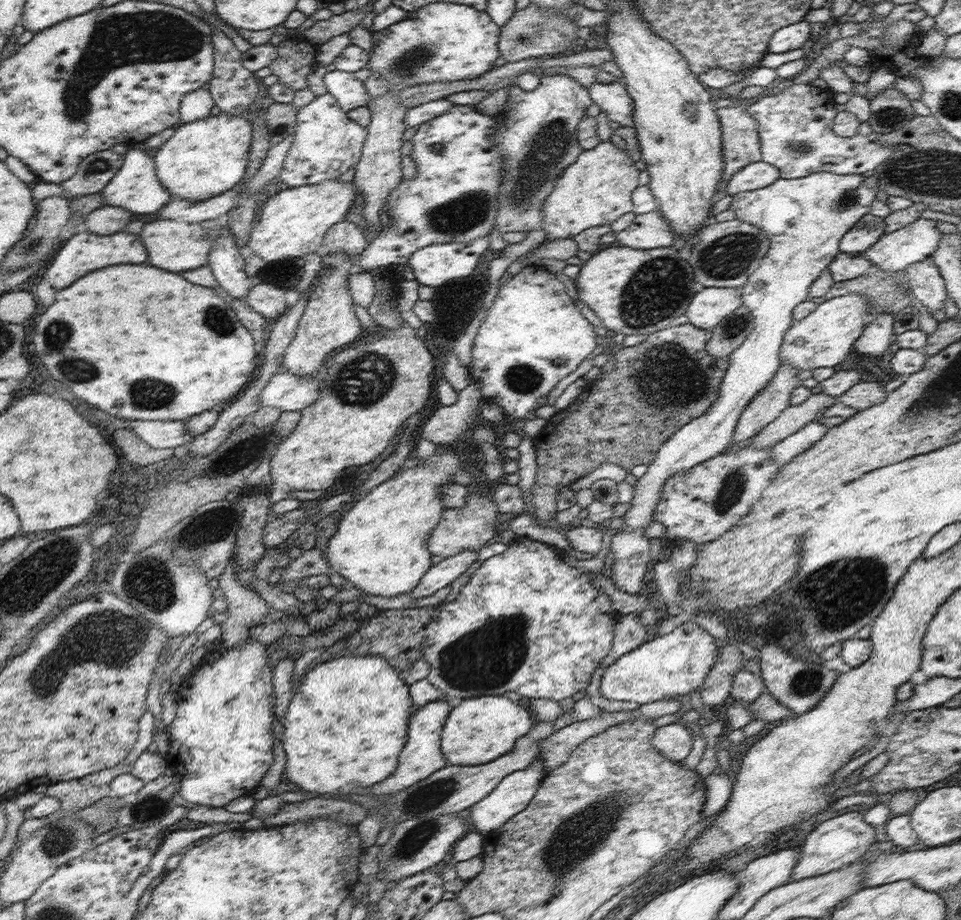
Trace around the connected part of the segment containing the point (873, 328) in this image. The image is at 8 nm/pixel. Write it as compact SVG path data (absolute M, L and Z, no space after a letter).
M880 313L866 324L858 340L853 344L855 350L865 356L884 356L891 346L893 337L893 313Z

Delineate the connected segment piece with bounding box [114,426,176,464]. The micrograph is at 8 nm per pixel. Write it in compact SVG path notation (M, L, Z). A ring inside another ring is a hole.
M123 428L114 431L116 444L122 448L122 452L127 460L134 464L150 464L165 458L170 458L176 453L173 449L158 449L140 439L131 428Z

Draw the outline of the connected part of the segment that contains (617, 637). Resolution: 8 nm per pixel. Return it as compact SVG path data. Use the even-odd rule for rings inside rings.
M637 614L620 615L613 631L613 646L606 659L602 660L600 669L606 669L624 654L634 651L647 642L646 630Z

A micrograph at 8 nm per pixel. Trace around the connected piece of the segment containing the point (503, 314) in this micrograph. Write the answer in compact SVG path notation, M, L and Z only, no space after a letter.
M525 266L511 280L502 284L487 317L472 340L471 359L468 367L474 382L480 385L484 401L498 404L506 415L524 422L533 417L538 398L548 393L568 374L574 372L588 354L596 348L596 332L576 308L575 302L567 294L567 287L554 273L545 267Z

